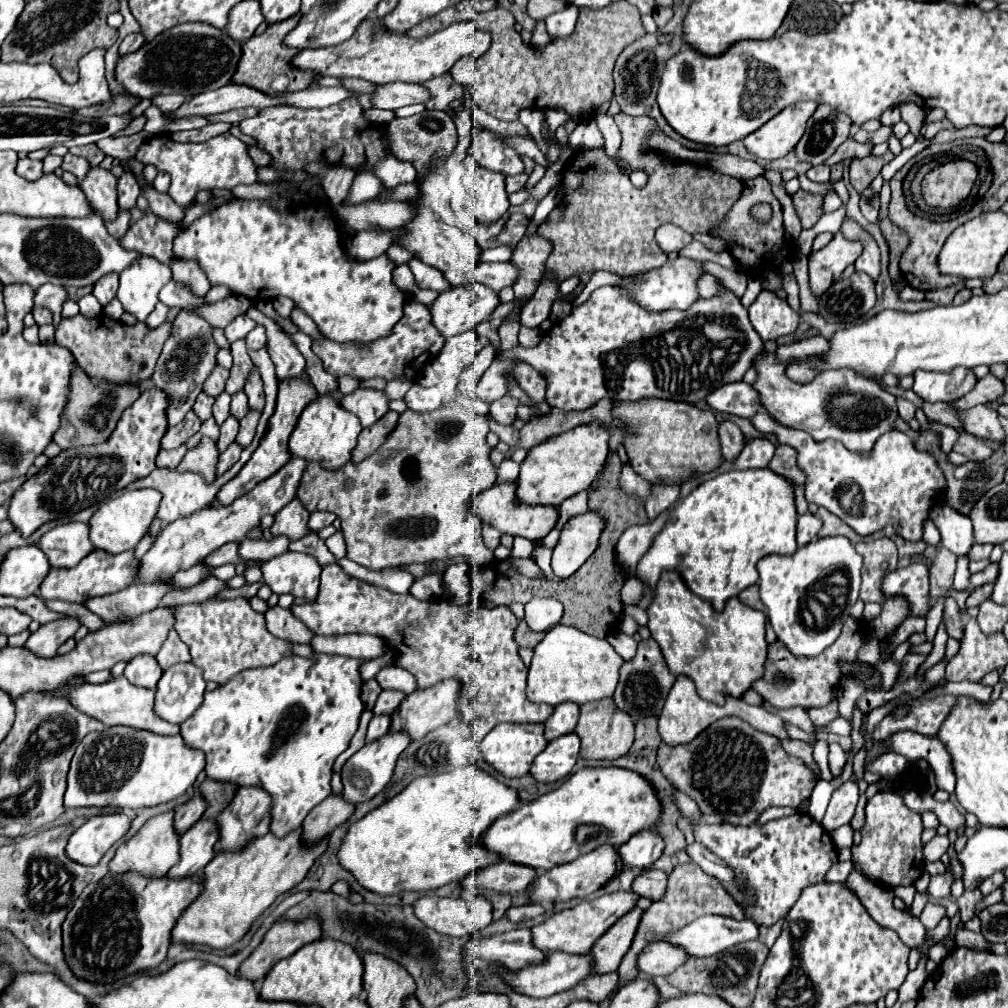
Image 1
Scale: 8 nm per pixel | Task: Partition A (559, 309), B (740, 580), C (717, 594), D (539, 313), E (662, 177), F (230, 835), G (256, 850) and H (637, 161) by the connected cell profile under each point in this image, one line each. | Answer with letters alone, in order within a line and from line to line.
A
B C
D
E H
F
G

